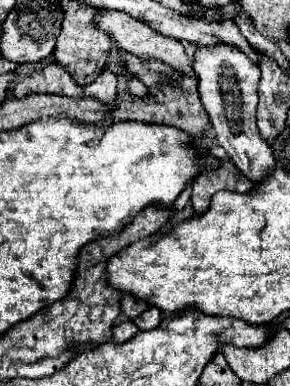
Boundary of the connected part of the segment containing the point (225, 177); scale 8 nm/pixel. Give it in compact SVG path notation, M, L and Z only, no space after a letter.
M229 158L221 160L221 168L217 170L205 170L201 172L195 180L193 180L193 192L191 192L191 206L195 210L195 214L205 214L211 202L211 196L219 190L231 190L231 192L251 192L253 190L253 182L245 176L241 176L241 172L237 172L233 168L233 162Z

